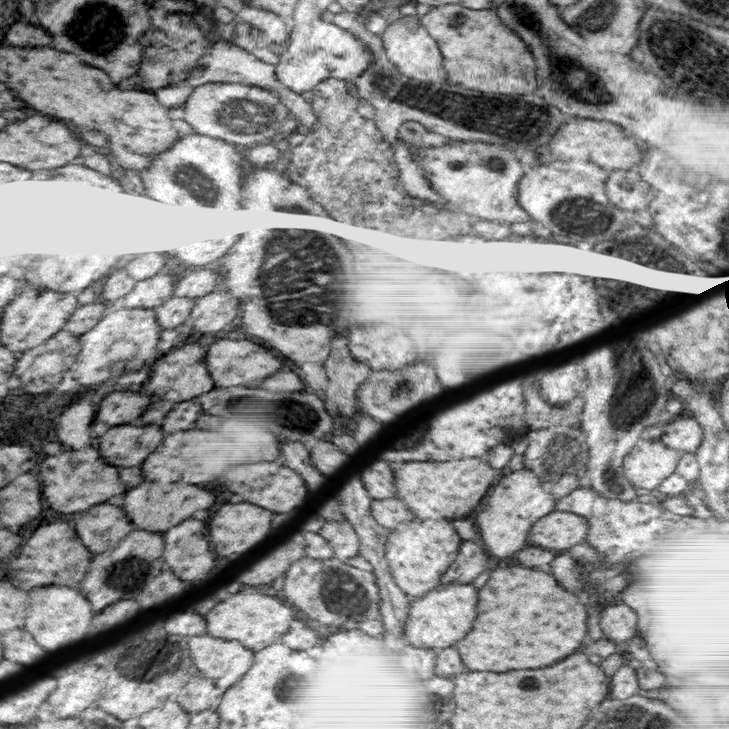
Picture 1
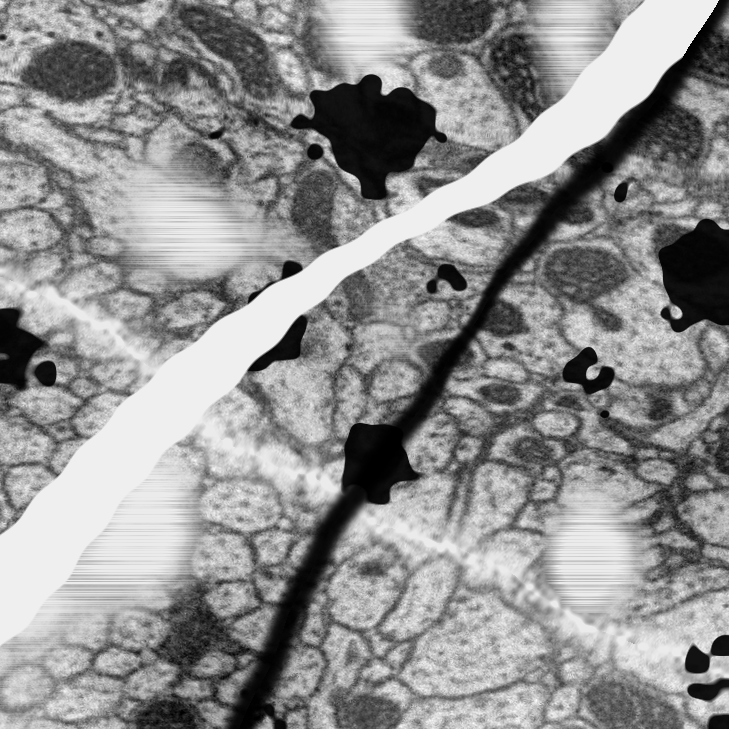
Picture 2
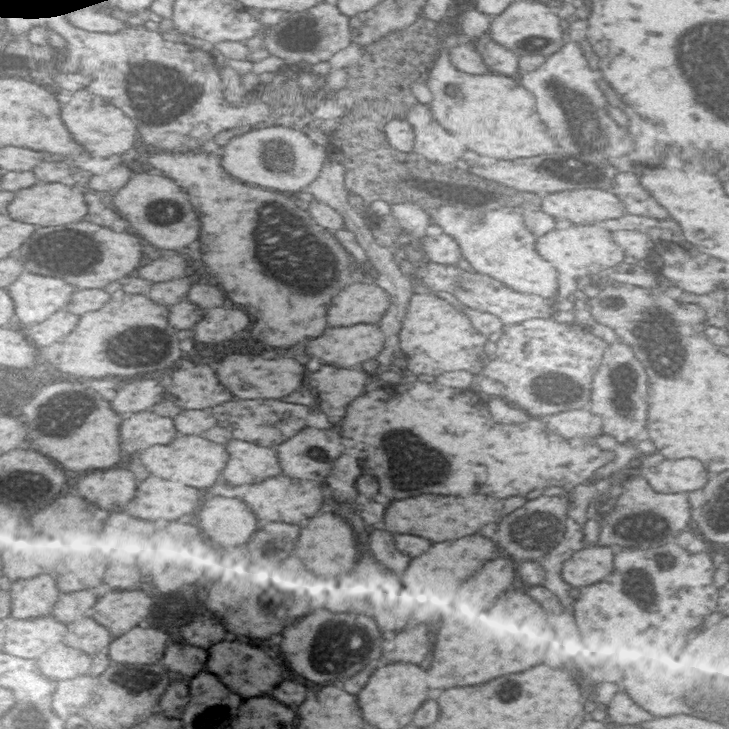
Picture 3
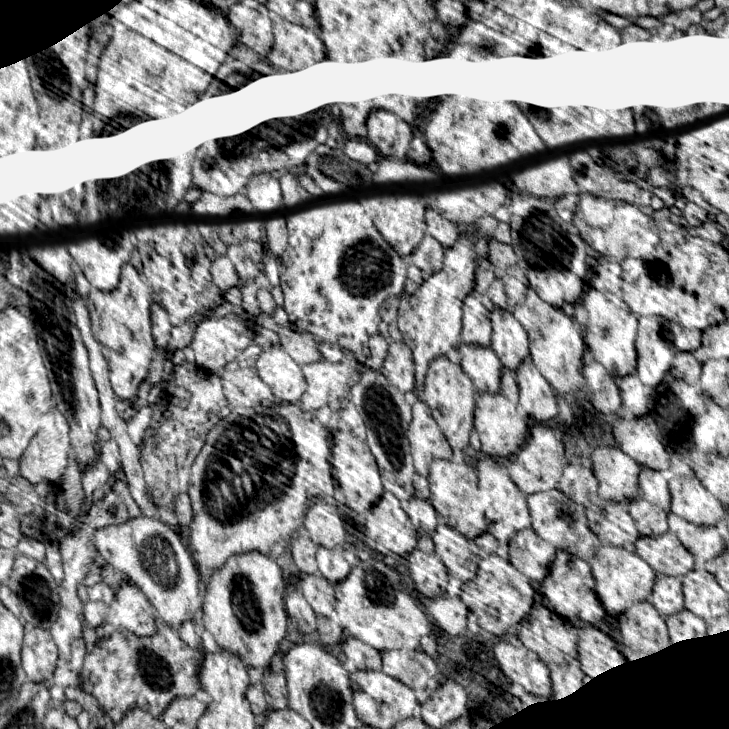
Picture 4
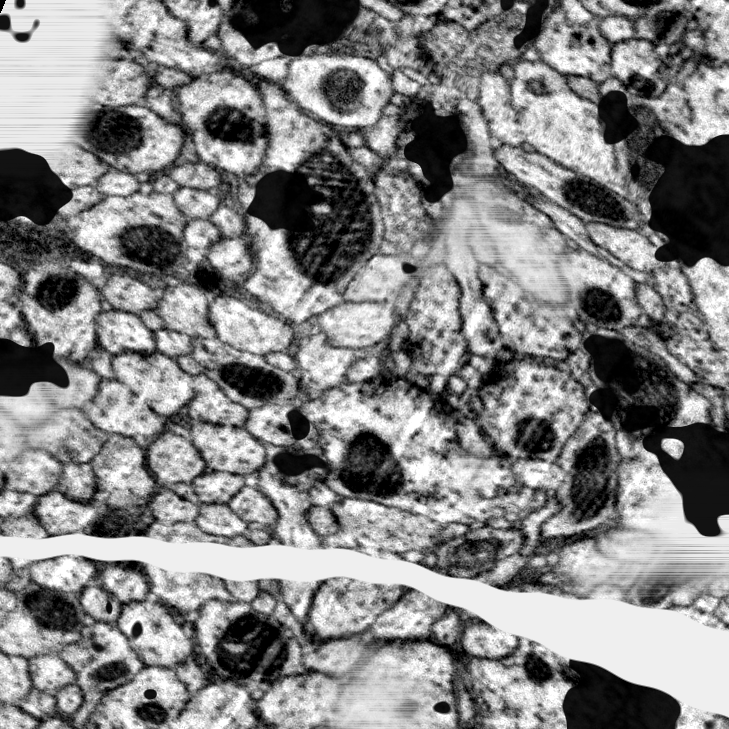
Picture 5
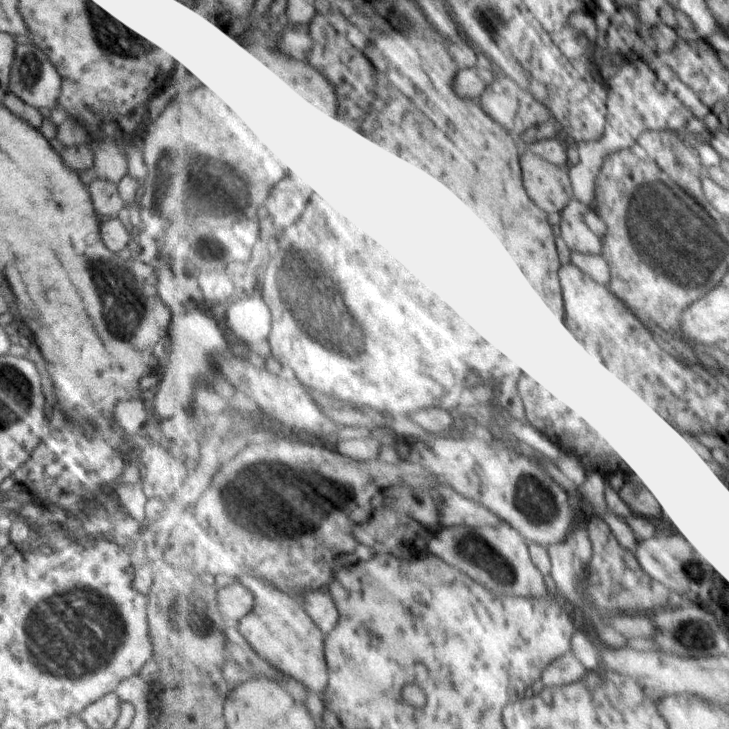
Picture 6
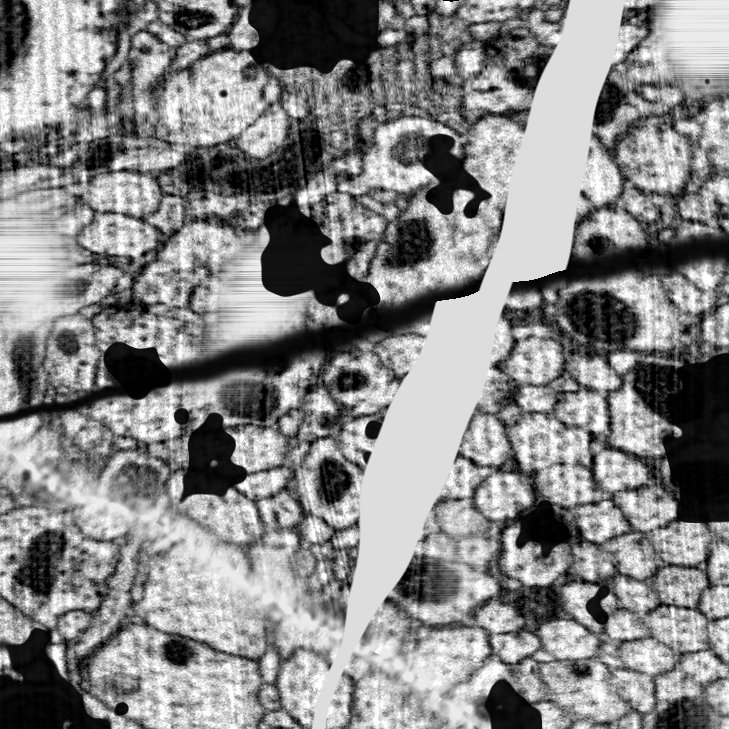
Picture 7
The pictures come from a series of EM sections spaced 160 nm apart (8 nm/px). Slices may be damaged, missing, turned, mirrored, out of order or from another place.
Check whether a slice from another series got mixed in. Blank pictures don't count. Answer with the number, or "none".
6

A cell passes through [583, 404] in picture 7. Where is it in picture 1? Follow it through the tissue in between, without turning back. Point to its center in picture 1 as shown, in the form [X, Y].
[123, 446]

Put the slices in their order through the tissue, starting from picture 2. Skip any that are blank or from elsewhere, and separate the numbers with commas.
2, 1, 4, 5, 3, 7

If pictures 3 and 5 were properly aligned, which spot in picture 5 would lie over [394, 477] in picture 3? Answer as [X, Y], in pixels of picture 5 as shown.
[351, 472]

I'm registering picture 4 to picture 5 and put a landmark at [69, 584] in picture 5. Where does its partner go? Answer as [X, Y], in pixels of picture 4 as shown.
[642, 427]

